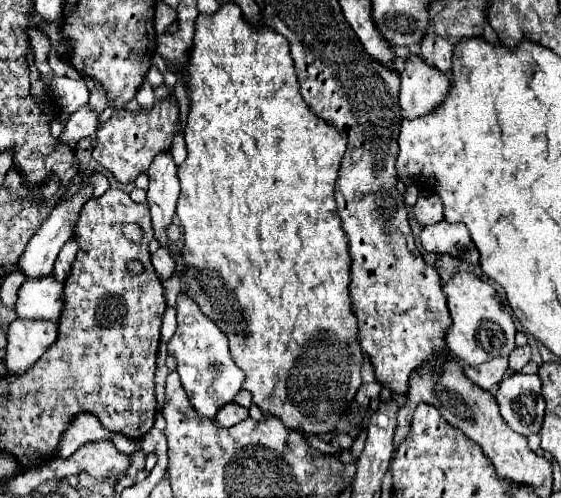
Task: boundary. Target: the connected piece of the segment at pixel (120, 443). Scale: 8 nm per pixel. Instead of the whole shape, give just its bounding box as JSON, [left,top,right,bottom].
[108,434,140,454]

